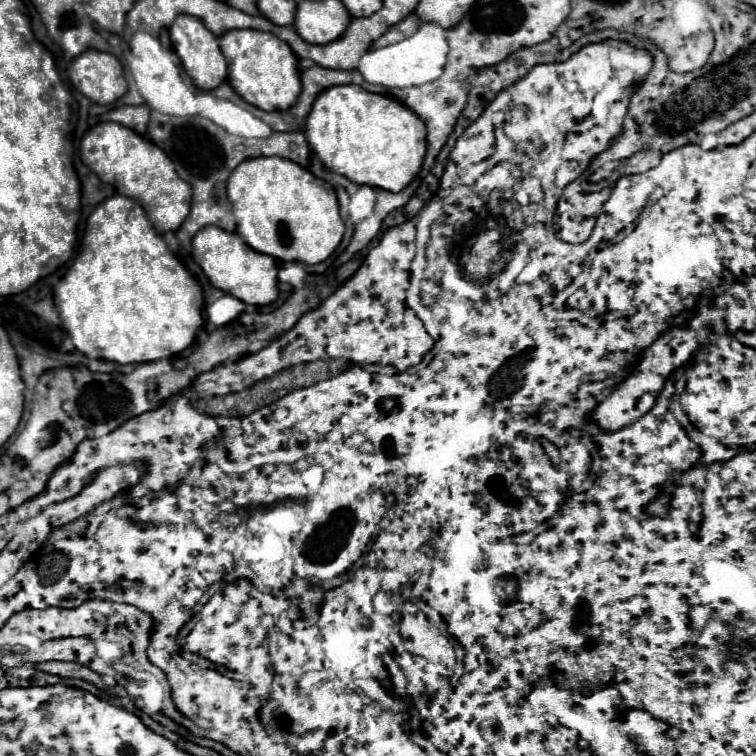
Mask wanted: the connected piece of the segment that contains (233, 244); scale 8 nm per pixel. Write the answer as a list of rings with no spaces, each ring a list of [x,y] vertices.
[[[205,226],[193,238],[193,260],[203,268],[215,288],[245,304],[267,306],[277,300],[277,260],[251,250],[237,232],[225,232],[219,226]]]

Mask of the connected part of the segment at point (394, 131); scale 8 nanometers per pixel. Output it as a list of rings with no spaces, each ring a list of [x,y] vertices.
[[[331,86],[323,90],[305,122],[305,138],[327,170],[355,184],[401,192],[423,166],[427,152],[425,122],[399,100],[371,94],[361,86]]]

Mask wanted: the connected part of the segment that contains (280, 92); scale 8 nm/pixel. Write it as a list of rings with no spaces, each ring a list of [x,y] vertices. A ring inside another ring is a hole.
[[[229,30],[219,38],[219,46],[229,62],[227,82],[245,102],[267,112],[286,111],[297,102],[301,92],[299,58],[283,40],[259,30]]]

